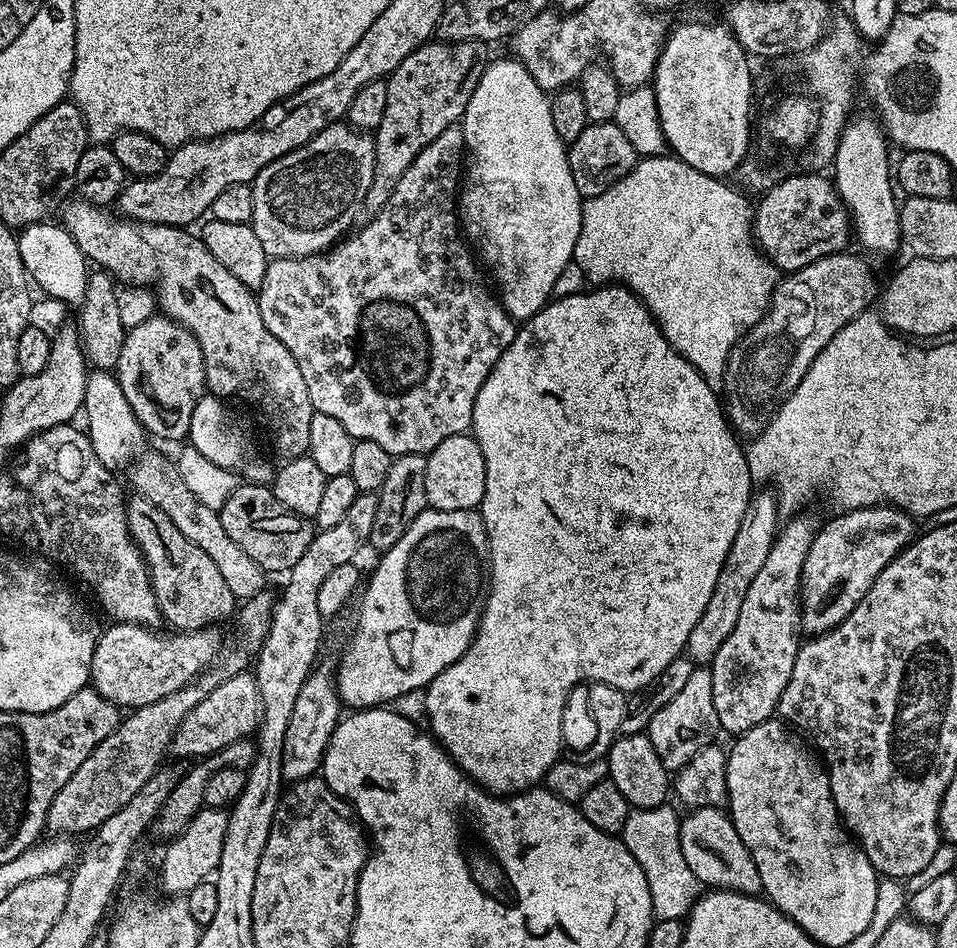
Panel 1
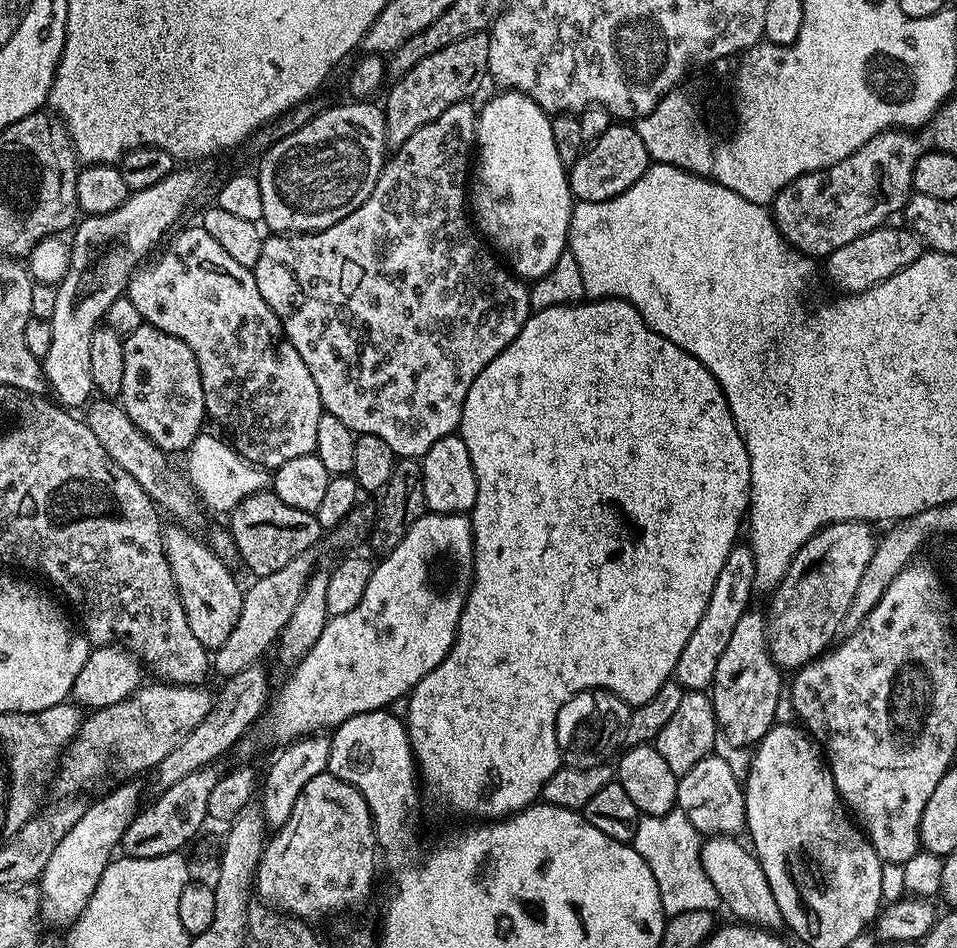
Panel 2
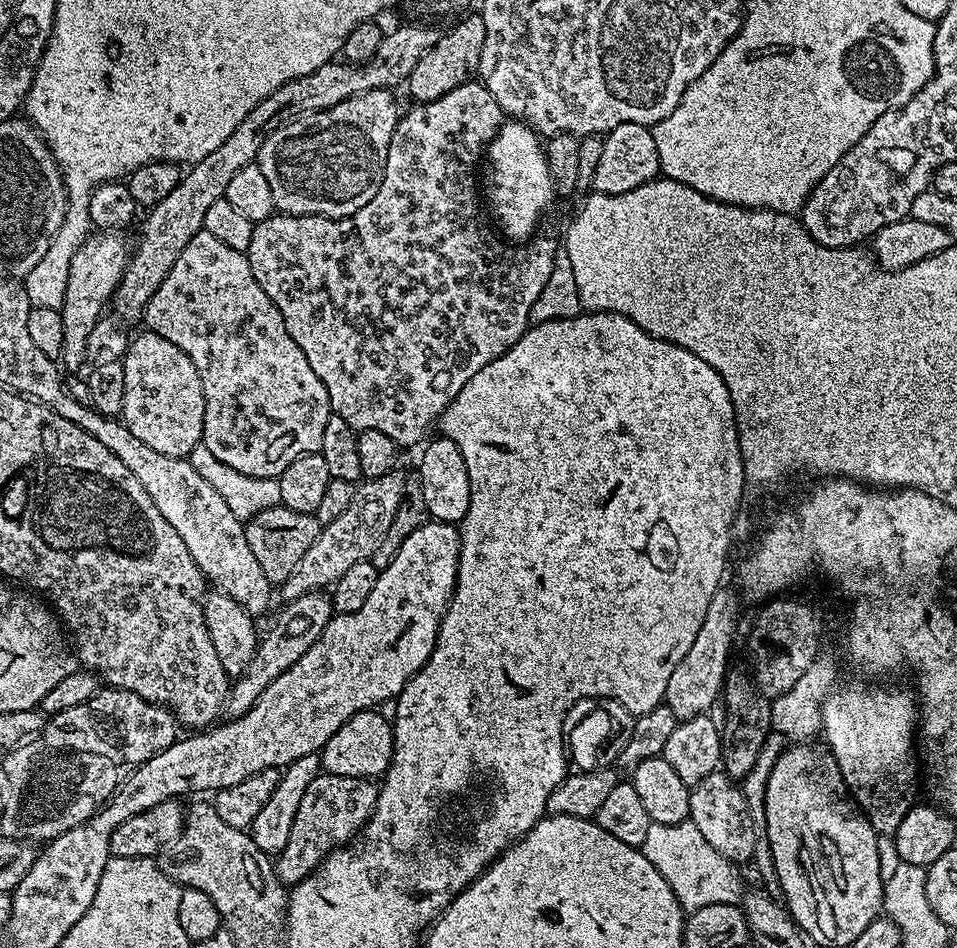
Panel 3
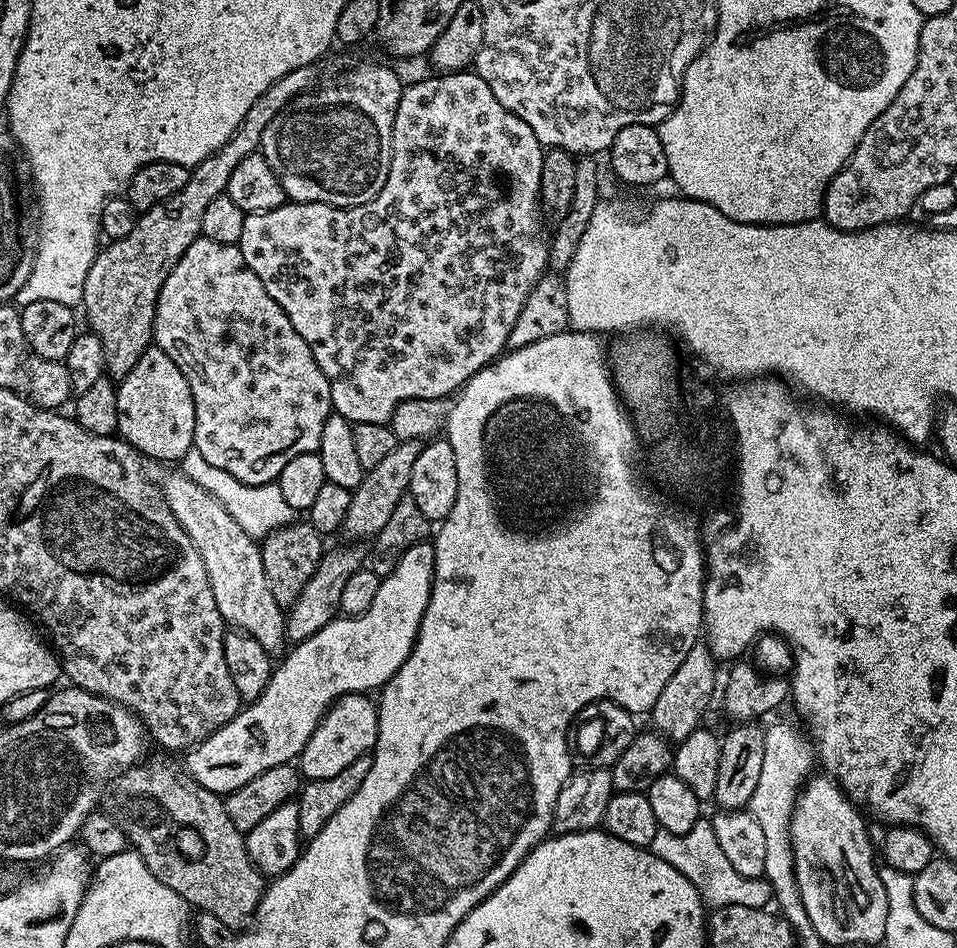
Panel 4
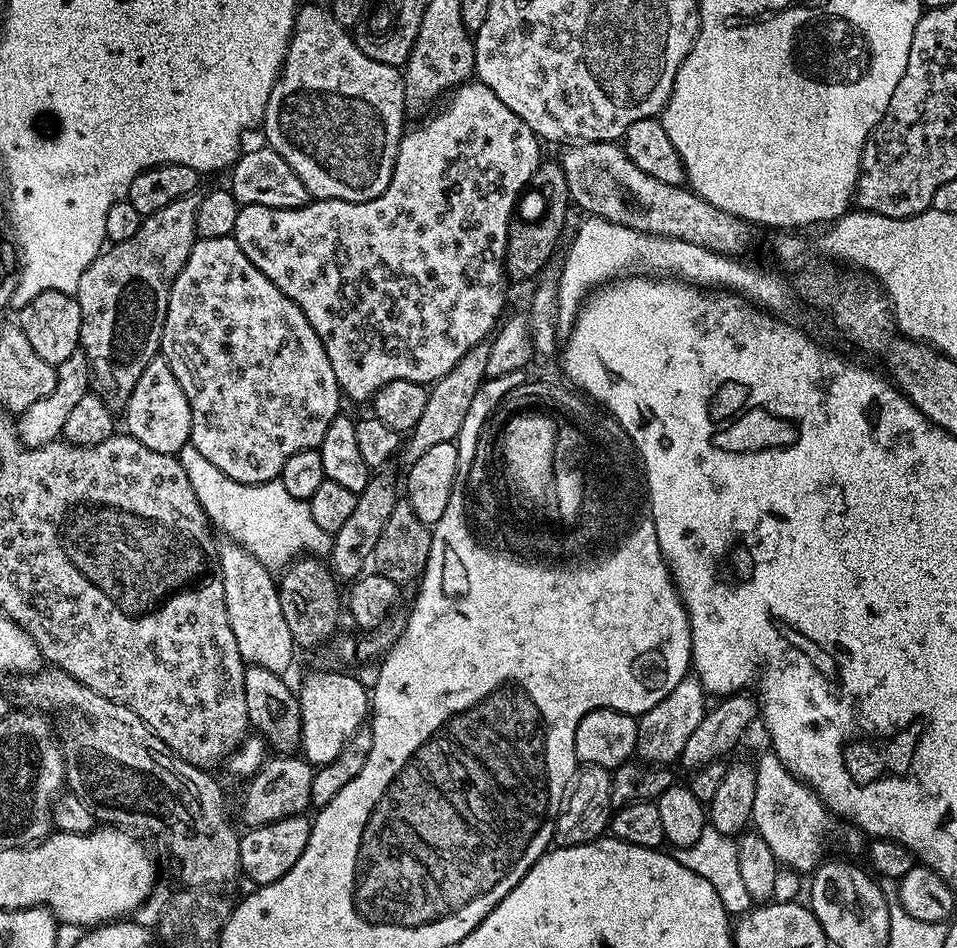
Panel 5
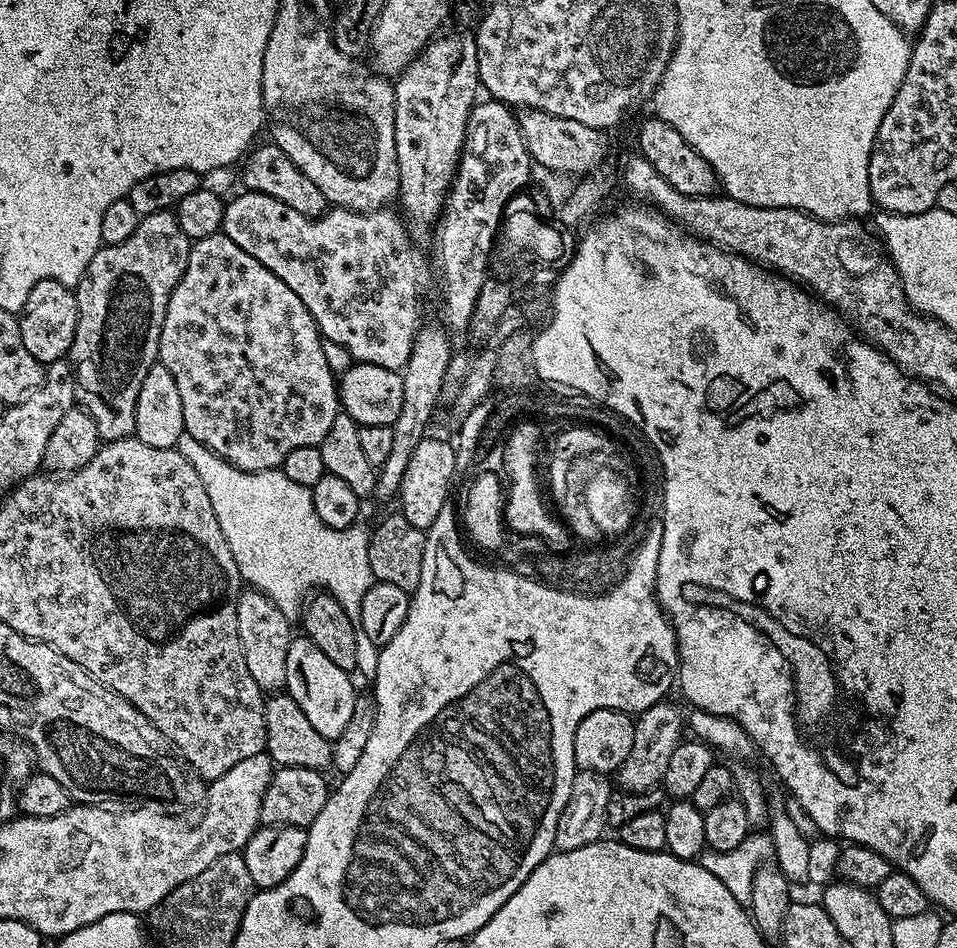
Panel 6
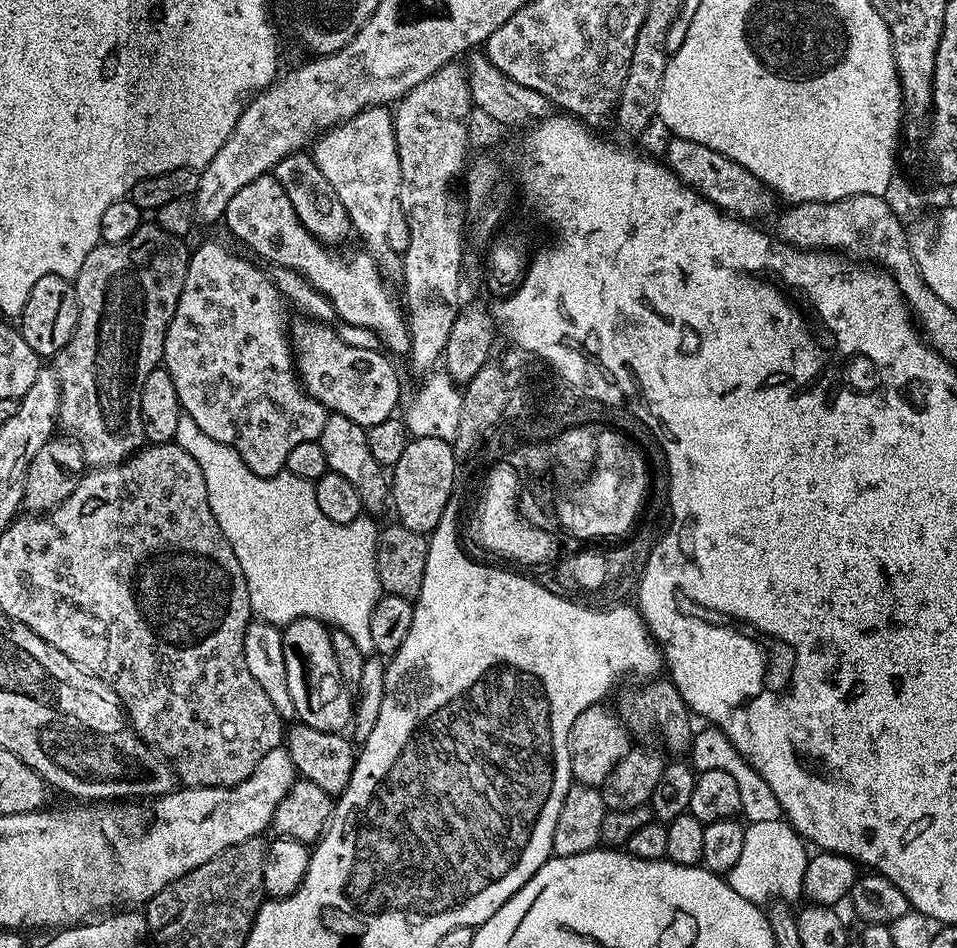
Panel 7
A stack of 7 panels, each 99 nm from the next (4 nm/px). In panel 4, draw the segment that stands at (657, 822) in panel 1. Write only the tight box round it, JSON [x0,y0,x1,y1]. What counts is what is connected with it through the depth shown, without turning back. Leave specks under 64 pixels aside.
[650,819,773,910]

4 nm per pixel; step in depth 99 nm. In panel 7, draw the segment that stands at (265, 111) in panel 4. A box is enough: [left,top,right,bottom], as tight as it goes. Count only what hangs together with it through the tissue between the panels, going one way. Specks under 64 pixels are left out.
[54,222,190,468]

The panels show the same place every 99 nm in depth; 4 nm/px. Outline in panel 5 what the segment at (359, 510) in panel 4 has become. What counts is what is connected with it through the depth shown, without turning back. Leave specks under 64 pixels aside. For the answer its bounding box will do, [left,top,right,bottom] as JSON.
[400,339,491,467]

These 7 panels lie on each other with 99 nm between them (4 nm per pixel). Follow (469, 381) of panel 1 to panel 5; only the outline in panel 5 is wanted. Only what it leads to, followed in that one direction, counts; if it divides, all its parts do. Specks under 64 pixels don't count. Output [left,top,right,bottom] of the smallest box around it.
[232,84,541,401]

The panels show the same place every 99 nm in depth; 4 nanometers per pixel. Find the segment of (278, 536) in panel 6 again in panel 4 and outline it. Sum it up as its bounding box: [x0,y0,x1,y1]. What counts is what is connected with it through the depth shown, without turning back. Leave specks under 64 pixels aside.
[182,446,293,538]

